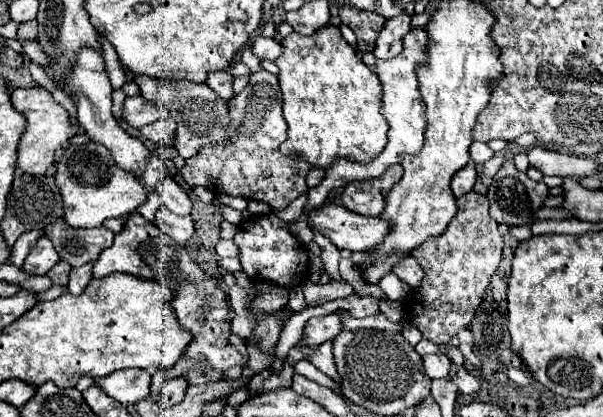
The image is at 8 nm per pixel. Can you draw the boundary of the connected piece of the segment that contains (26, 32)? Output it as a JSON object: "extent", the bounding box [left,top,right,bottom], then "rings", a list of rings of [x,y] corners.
{"extent":[17,21,37,41],"rings":[[[37,21],[19,25],[19,29],[17,29],[17,39],[19,41],[33,41],[33,37],[37,37]]]}

